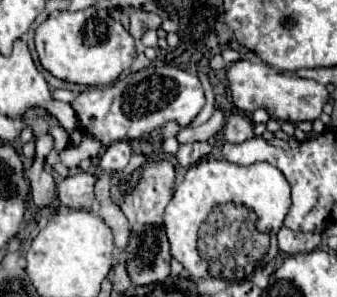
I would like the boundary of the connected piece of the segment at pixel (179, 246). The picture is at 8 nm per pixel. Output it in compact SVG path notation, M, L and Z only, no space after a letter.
M207 158L195 166L191 166L183 178L183 182L175 188L175 194L171 202L165 208L165 232L171 244L171 254L177 262L181 262L191 276L195 278L207 278L207 262L199 256L197 252L197 238L199 238L199 228L203 220L207 220L209 212L217 204L225 202L235 202L241 206L247 206L255 210L257 214L257 228L259 232L269 234L271 238L277 236L279 228L283 226L283 218L287 214L287 208L291 206L291 188L275 166L267 162L257 162L251 166L235 166L227 160L213 160Z

